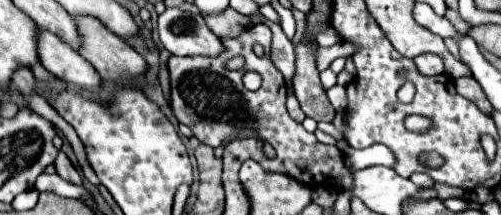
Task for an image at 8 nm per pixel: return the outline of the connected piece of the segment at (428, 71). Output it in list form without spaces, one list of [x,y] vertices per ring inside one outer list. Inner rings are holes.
[[[421,54],[415,58],[415,66],[423,76],[437,76],[443,74],[443,62],[437,54]]]

